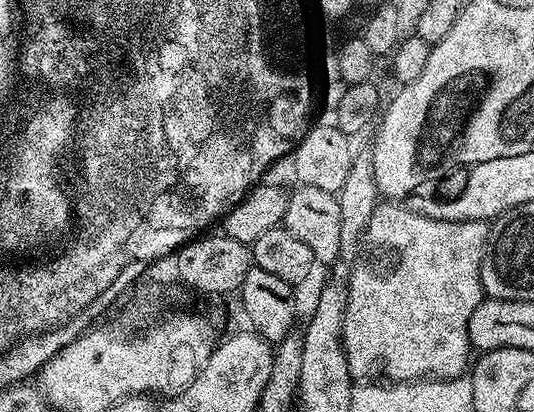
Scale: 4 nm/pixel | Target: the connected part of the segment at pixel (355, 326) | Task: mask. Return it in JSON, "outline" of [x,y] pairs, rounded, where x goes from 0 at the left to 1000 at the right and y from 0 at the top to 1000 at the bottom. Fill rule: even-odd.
{"outline":[[[751,490],[708,493],[706,507],[695,519],[693,539],[684,553],[682,573],[676,575],[672,609],[654,670],[654,721],[650,723],[639,835],[646,845],[655,913],[676,927],[706,927],[715,917],[728,927],[757,927],[798,917],[850,922],[856,913],[873,910],[882,883],[882,864],[878,874],[878,854],[882,857],[878,784],[882,782],[882,762],[890,762],[890,752],[904,726],[901,638],[908,600],[916,585],[916,558],[918,546],[906,534],[816,534],[770,512]]]}

